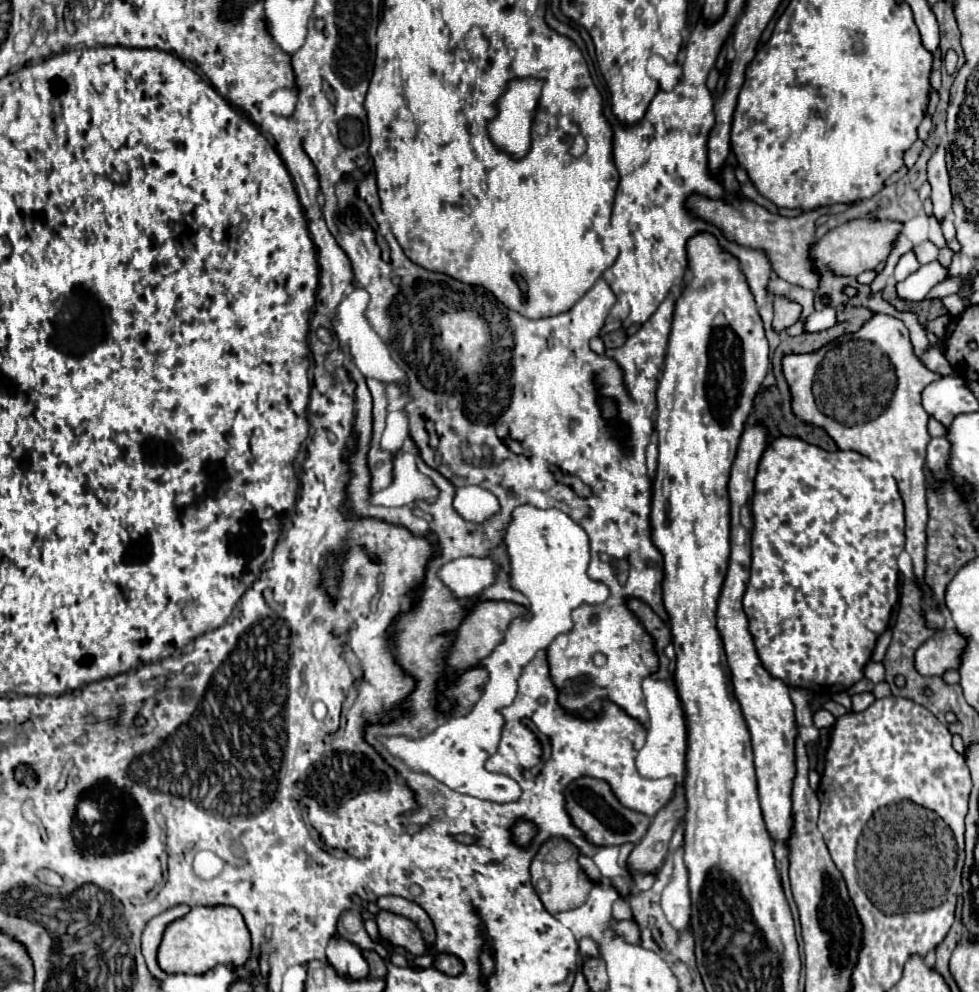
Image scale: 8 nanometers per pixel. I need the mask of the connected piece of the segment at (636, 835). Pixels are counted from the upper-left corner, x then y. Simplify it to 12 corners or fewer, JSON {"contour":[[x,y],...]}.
{"contour":[[609,783],[565,789],[573,825],[597,847],[639,843],[651,823],[623,807]]}

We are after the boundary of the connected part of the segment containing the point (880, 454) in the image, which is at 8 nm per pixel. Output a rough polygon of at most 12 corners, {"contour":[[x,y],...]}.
{"contour":[[903,321],[783,357],[797,417],[889,465],[905,551],[925,583],[931,441],[941,379]]}

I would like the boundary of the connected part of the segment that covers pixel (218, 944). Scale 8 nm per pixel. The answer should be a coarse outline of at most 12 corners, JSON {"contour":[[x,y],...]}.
{"contour":[[231,905],[193,907],[167,925],[163,971],[243,969],[249,929]]}

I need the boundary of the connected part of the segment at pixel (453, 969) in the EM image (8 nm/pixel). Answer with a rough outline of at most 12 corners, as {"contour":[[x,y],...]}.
{"contour":[[437,955],[435,967],[447,975],[459,975],[461,961],[451,955]]}

